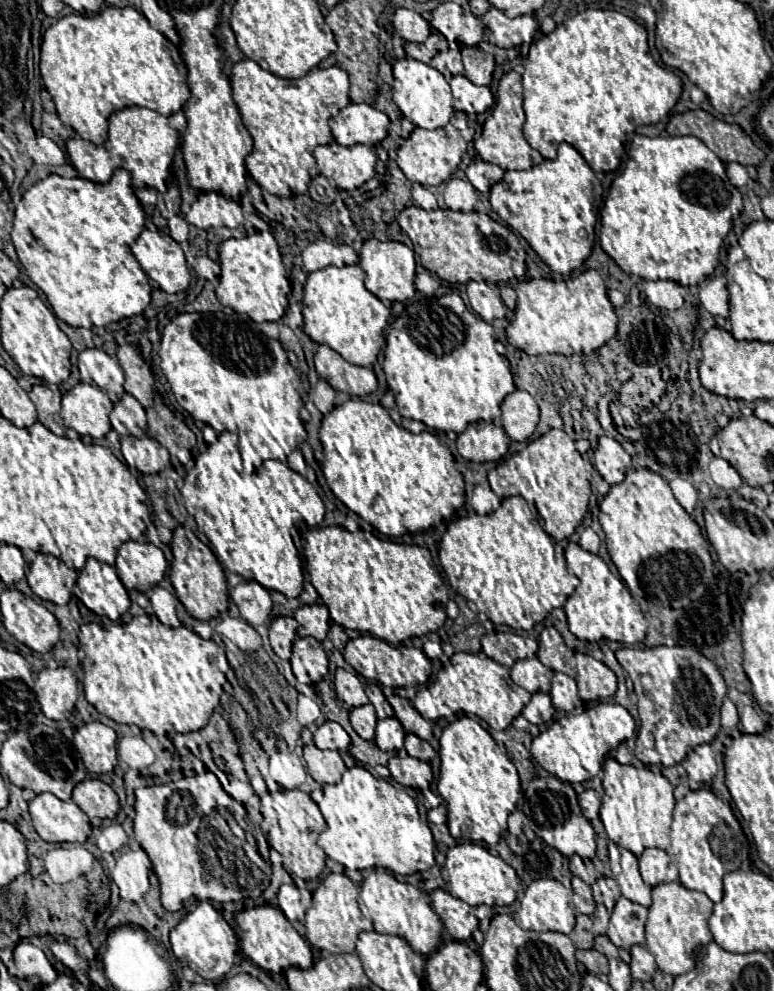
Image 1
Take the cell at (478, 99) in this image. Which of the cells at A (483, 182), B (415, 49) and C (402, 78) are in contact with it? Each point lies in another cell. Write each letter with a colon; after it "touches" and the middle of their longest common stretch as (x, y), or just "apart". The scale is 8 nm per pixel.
A: apart
B: apart
C: touches (451, 94)

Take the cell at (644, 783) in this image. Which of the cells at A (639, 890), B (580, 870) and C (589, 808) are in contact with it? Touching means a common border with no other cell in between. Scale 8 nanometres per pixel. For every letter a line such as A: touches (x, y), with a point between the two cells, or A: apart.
A: touches (622, 847)
B: apart
C: touches (600, 806)

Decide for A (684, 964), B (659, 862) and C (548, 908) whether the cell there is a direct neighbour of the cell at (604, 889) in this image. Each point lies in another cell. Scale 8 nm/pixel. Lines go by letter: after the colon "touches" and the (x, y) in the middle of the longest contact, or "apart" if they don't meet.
A: apart
B: apart
C: apart

